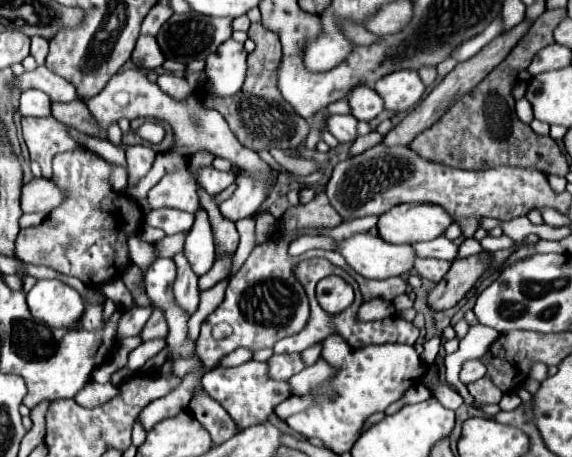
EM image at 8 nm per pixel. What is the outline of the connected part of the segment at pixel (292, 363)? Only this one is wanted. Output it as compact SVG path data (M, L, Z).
M299 353L293 355L273 355L269 359L269 373L273 379L289 379L295 373L303 371L305 363Z

